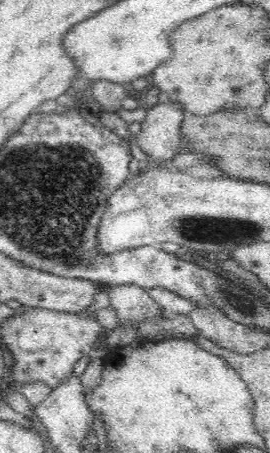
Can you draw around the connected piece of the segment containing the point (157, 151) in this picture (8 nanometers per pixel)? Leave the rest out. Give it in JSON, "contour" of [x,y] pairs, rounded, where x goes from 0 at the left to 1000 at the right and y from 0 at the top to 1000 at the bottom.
{"contour":[[[596,225],[544,238],[541,258],[504,300],[526,333],[622,362],[674,322],[670,272],[678,272],[670,225]]]}

